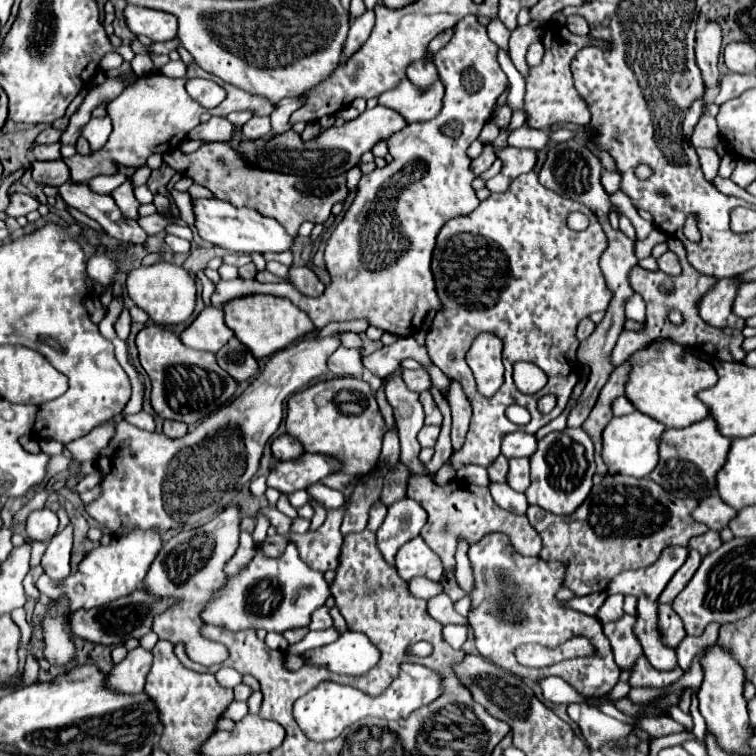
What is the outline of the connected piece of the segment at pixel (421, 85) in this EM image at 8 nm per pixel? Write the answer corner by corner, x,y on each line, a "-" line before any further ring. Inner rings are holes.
423,58
423,60
413,62
413,64
407,68
407,78
409,78
419,90
425,90
425,88
429,88
429,86
439,78
439,74
437,74
435,64

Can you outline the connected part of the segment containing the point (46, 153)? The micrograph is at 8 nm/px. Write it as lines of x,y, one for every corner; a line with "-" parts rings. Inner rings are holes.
45,144
45,146
37,146
33,148
33,154
35,154
35,160
59,160
61,158
61,152
59,152
61,144

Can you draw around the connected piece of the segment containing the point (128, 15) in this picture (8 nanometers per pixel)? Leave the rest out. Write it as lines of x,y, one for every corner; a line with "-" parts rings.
129,4
125,8
125,20
133,34
147,36
153,42
167,42
177,36
177,18
161,10

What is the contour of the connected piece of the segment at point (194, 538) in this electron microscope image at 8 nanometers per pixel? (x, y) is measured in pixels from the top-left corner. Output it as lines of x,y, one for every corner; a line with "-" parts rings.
231,506
223,510
219,516
215,516
211,522
193,530
179,532
169,542
165,542
165,546
153,560
143,580
143,588
145,592
149,592
149,596
175,600
165,612
153,618
153,632
159,638
171,640
173,644
183,642
187,646
187,656
203,666
221,664
229,656
223,644
207,640
199,634
199,628
203,626
203,622
199,620
199,612
211,598
211,592
225,584
223,568
233,558
237,548
239,548
239,510

